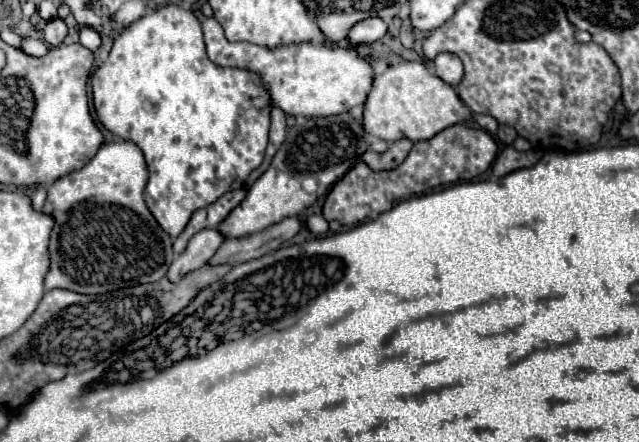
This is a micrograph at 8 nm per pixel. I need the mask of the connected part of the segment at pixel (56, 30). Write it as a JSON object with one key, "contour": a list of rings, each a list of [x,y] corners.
{"contour":[[[60,17],[50,19],[50,21],[46,23],[46,27],[44,27],[44,41],[46,41],[48,45],[52,45],[52,47],[60,45],[60,43],[66,39],[66,35],[68,35],[66,23],[64,23]]]}

